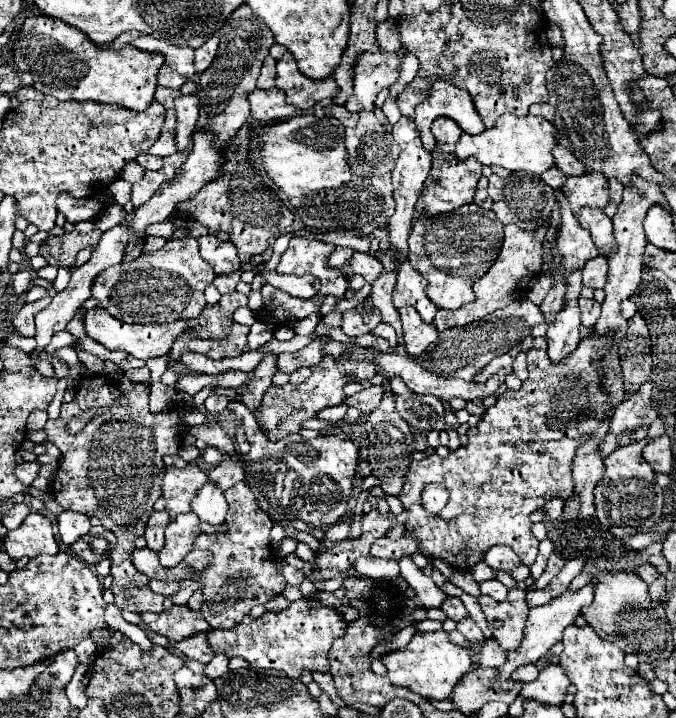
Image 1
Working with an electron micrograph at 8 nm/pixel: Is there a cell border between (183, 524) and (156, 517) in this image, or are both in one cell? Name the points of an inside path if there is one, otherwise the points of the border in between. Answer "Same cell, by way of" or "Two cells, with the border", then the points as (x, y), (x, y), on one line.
Two cells, with the border (158, 553), (164, 548), (165, 530), (167, 529), (167, 526), (169, 525), (169, 522), (171, 520)

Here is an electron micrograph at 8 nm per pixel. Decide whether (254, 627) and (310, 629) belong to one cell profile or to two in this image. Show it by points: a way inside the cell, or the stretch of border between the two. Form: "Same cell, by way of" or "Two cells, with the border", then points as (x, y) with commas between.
Same cell, by way of (289, 628)

